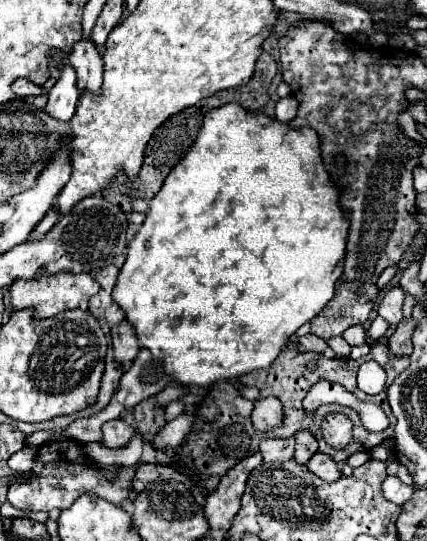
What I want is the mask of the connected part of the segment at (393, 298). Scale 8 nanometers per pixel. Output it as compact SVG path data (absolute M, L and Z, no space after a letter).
M401 287L391 289L391 291L383 297L383 301L379 303L379 315L391 325L384 335L385 338L389 338L394 333L394 327L397 327L399 321L403 319L401 307L403 307L403 289L401 289Z

